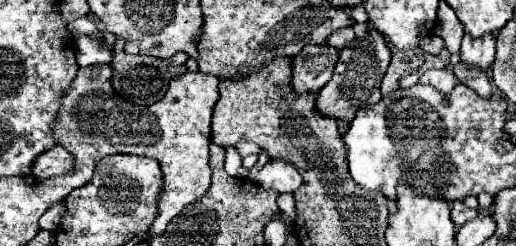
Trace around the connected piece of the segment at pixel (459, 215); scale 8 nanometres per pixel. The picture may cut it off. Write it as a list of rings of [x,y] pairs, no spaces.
[[[457,202],[457,204],[453,204],[453,208],[451,208],[451,220],[453,220],[453,224],[455,224],[457,228],[463,226],[465,222],[477,218],[477,216],[479,216],[479,212],[467,208],[463,202]]]

